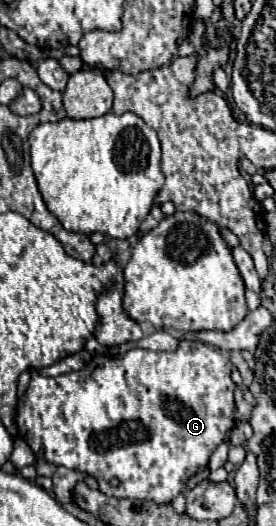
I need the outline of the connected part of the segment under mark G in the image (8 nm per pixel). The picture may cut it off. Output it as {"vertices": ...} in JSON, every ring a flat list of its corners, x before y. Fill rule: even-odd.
{"vertices":[[182,340,182,344,178,346,176,352,154,352,154,350,146,350,146,348,132,348,128,350,124,356,94,356,82,370,78,372,68,372,68,374,60,374,60,376,42,376,36,368,30,368,30,382,28,388,22,396,22,404,18,404,18,412,16,412,16,424,18,424,18,434,20,438,34,450,36,458,42,458,46,462,52,462,56,466,66,466,70,470,76,472,86,472,90,476,94,476,100,484,100,490,106,496,118,496,118,498,136,498,136,500,158,500,158,504,164,504,166,500,172,500,176,494,182,492,182,488,186,486,188,478,194,476,196,472,204,470,208,464,210,454,216,450,218,444,226,442,232,428,236,426,234,420,234,388,236,384,230,378,232,374,232,362,222,356,216,348,202,344,200,340],[110,478,116,478,120,484,118,486,110,486]]}

